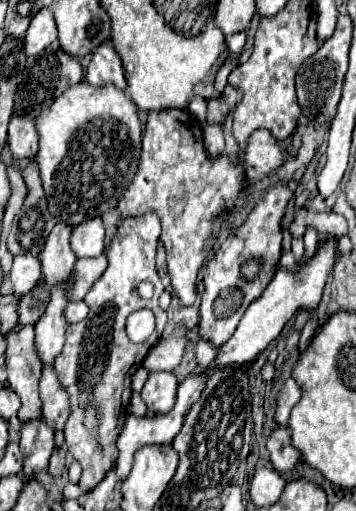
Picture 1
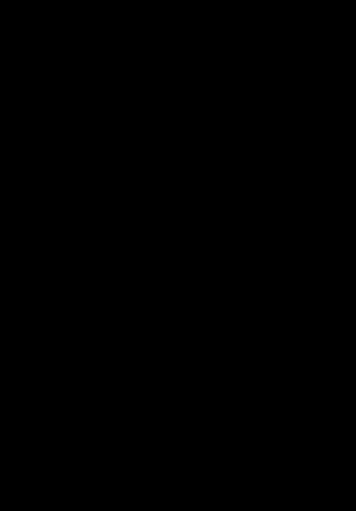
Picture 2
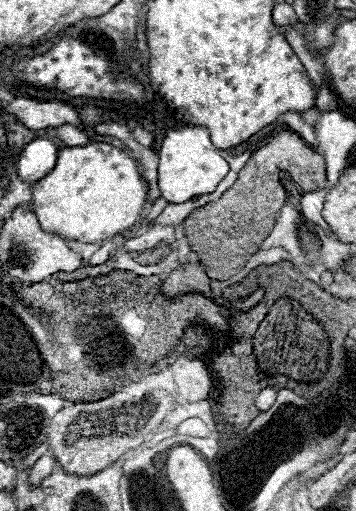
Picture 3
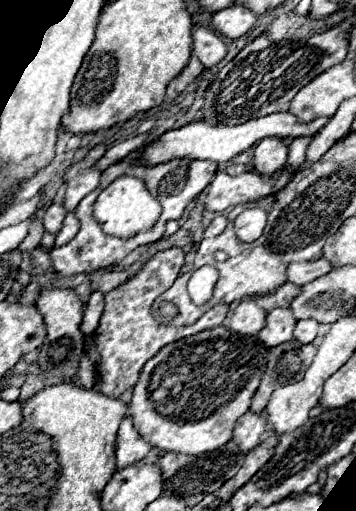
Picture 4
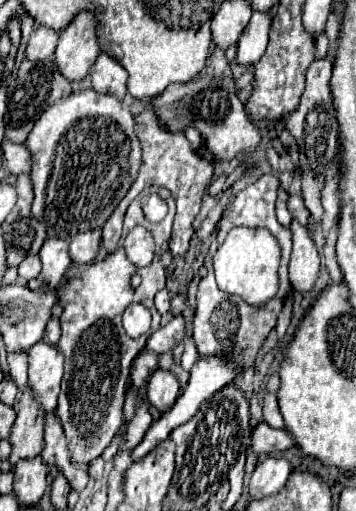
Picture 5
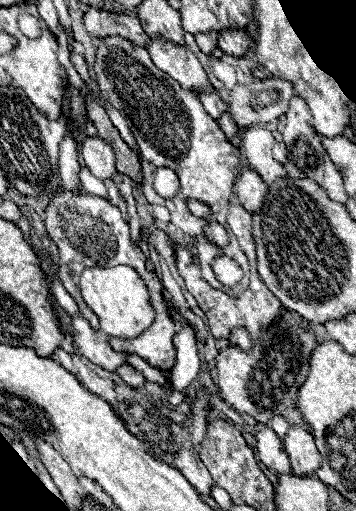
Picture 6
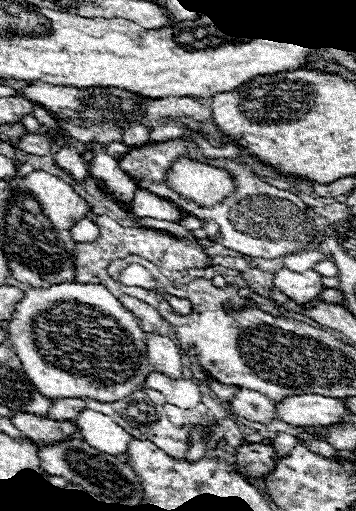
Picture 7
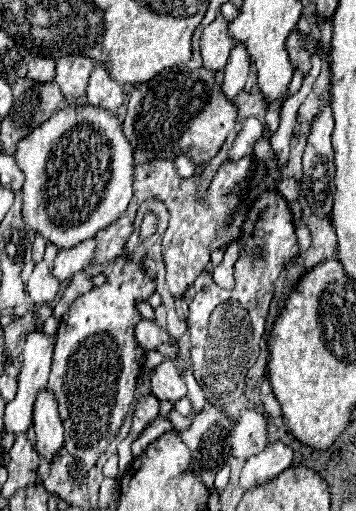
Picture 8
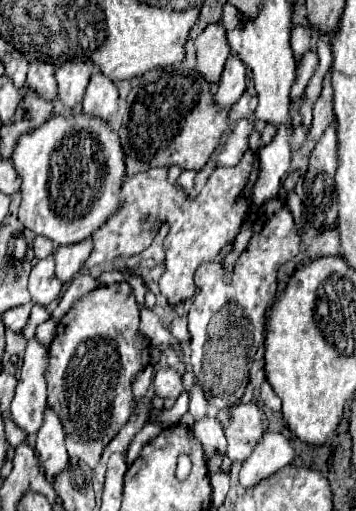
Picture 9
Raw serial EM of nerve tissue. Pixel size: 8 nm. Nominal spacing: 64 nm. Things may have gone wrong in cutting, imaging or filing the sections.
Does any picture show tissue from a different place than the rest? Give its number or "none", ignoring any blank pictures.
3

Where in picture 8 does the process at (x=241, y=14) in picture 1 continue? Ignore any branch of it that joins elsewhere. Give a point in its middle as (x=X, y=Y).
(x=216, y=45)

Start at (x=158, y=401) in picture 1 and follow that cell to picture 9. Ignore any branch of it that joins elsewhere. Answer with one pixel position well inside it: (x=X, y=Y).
(x=167, y=384)

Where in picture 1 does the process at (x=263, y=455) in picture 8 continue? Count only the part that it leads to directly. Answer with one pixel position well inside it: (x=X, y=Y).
(x=267, y=485)

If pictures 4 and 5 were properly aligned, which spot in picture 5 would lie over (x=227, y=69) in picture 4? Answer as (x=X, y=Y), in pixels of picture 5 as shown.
(x=246, y=436)

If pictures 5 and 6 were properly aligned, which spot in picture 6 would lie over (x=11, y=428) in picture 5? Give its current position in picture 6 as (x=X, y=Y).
(x=177, y=15)

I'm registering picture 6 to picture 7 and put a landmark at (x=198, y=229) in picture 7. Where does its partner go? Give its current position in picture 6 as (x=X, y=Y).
(x=146, y=264)

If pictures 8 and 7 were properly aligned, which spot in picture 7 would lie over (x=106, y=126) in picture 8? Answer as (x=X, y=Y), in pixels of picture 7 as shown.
(x=40, y=308)

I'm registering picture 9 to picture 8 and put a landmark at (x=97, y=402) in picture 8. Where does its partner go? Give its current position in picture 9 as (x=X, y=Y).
(x=97, y=402)

